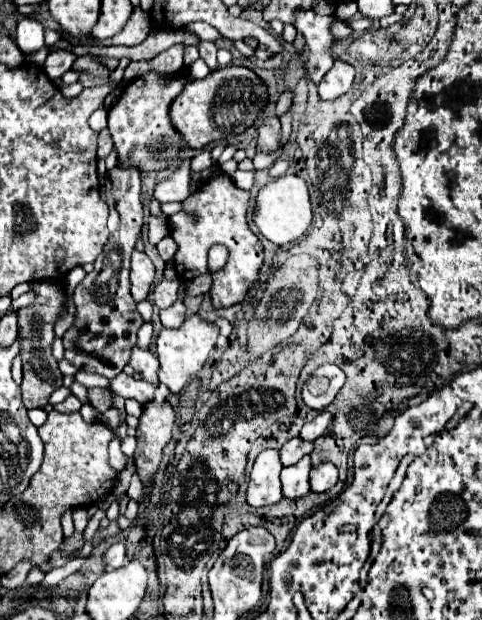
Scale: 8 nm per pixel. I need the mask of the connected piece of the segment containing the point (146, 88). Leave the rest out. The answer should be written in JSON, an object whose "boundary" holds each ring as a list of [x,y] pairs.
{"boundary":[[[180,69],[176,73],[146,71],[124,85],[120,99],[108,109],[108,129],[118,153],[118,167],[138,169],[144,177],[180,167],[180,153],[190,147],[170,121],[170,105],[186,83],[188,73]]]}

